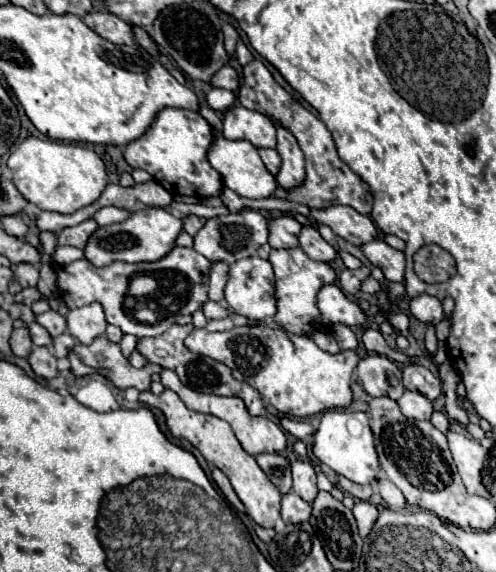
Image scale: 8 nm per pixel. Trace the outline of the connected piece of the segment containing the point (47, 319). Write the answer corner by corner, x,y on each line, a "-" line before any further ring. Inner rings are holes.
50,309
50,311
42,313
42,315
38,315
36,321
38,321
52,337
62,335
62,333
66,331
66,319
64,319
58,311
52,311
52,309

